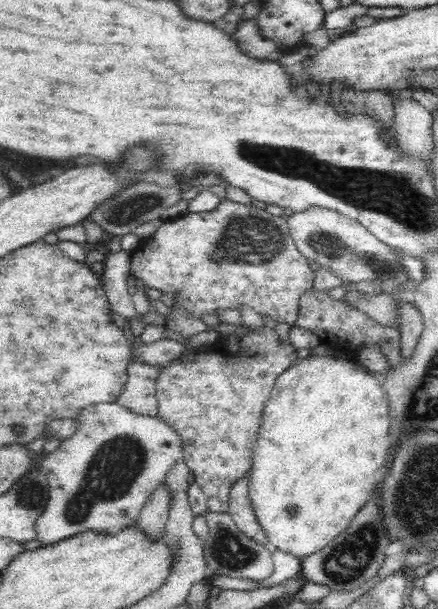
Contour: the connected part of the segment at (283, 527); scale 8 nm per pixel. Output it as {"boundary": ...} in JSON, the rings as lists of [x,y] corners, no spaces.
{"boundary":[[[310,355],[275,380],[252,449],[248,494],[272,549],[304,559],[328,547],[372,496],[390,440],[389,400],[365,367]]]}

